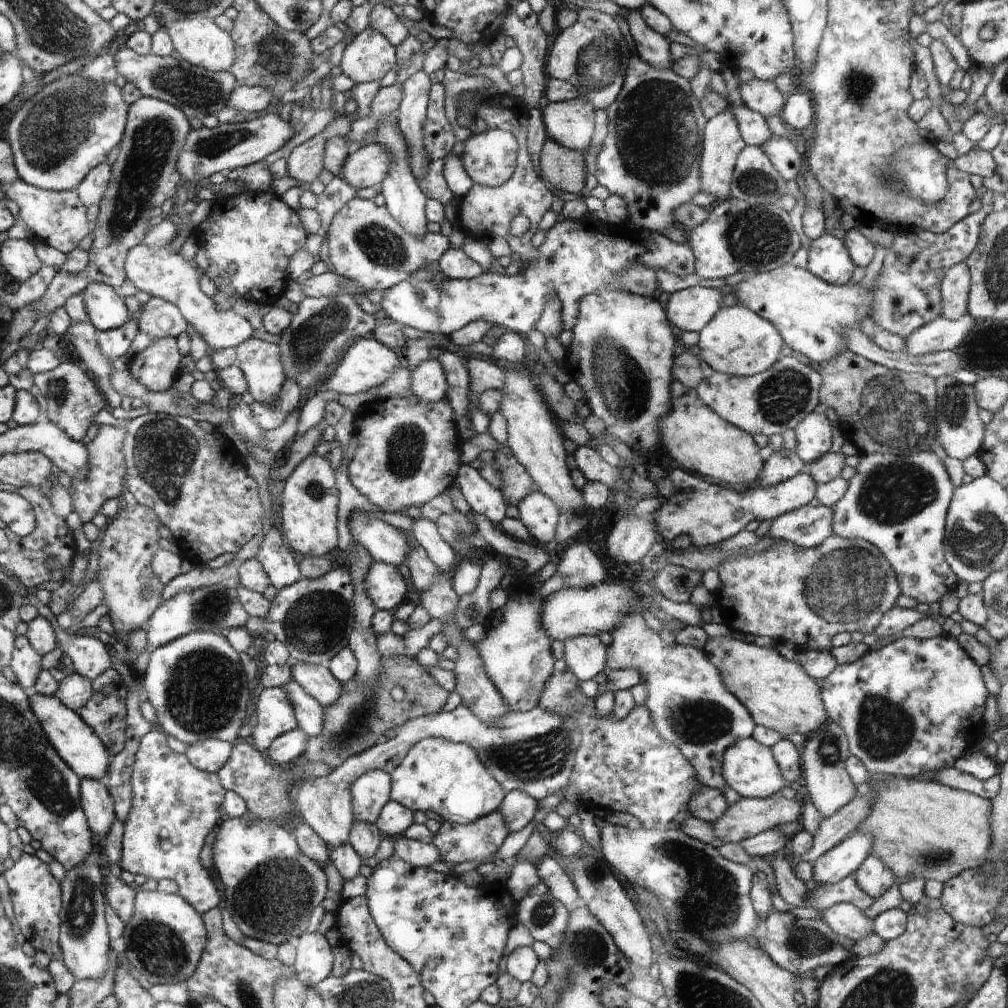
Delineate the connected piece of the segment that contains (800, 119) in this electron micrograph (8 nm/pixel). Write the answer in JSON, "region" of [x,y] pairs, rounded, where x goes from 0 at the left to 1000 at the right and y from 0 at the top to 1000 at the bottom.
{"region":[[[803,90],[788,91],[779,101],[775,118],[788,130],[798,129],[808,119],[808,102]]]}

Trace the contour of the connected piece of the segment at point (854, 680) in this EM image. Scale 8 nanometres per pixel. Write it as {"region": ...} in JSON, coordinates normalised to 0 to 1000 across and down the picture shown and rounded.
{"region":[[[941,629],[915,635],[893,632],[873,645],[862,643],[855,653],[851,653],[843,659],[830,659],[829,663],[815,677],[815,692],[818,693],[819,704],[822,705],[824,716],[831,717],[831,720],[837,724],[837,728],[841,732],[843,749],[853,752],[864,769],[879,768],[903,773],[911,773],[918,767],[929,767],[935,763],[946,761],[946,754],[956,748],[960,736],[972,733],[974,729],[974,704],[976,704],[978,690],[980,690],[980,687],[978,687],[978,681],[976,681],[976,675],[972,669],[972,661],[956,647],[956,643]]]}

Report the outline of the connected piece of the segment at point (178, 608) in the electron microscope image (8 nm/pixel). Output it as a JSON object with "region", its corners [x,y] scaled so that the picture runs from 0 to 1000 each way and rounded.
{"region":[[[220,579],[202,581],[196,585],[183,585],[168,596],[163,595],[147,617],[146,633],[148,639],[156,644],[194,626],[214,626],[224,629],[234,622],[243,622],[247,615],[248,611],[236,593],[236,584],[229,584],[228,581]]]}

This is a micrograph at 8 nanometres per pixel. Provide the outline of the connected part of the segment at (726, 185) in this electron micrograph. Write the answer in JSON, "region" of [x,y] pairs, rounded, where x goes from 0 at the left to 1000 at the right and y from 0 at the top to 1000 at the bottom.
{"region":[[[722,106],[700,120],[698,137],[698,155],[695,156],[696,190],[704,191],[711,202],[726,194],[726,181],[730,173],[731,157],[739,147],[740,141],[735,135],[731,118]]]}

